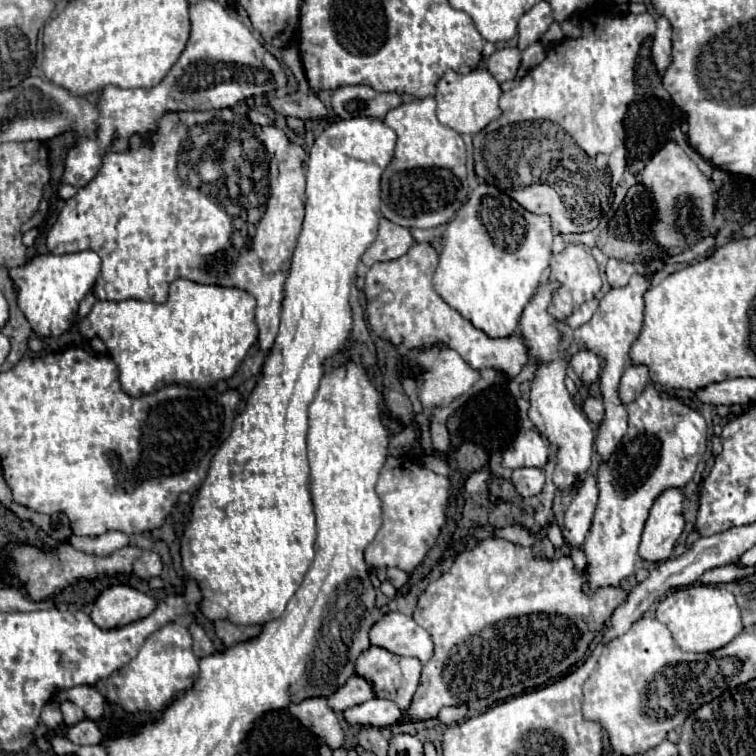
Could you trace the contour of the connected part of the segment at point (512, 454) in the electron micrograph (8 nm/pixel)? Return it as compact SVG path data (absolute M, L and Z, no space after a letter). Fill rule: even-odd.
M527 430L515 438L515 442L503 452L503 466L505 468L543 468L547 464L547 440L539 436L535 430Z

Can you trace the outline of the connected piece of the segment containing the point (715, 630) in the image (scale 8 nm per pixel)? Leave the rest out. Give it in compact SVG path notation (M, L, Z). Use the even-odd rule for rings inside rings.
M697 584L673 592L659 602L657 620L671 630L675 642L687 652L715 652L729 644L743 630L741 612L735 596L723 586Z

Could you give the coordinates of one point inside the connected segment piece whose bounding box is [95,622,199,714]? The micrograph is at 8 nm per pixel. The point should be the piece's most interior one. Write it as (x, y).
(153, 678)

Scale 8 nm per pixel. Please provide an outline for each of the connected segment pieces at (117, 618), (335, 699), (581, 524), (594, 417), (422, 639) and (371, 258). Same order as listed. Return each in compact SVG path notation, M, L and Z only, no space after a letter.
M127 584L109 586L95 600L91 620L99 628L125 626L129 622L149 616L157 606L157 600L151 594L145 594Z
M351 676L345 686L341 686L327 702L335 712L343 712L351 706L363 704L375 696L371 682L367 682L363 676Z
M589 476L577 490L571 506L563 518L563 538L571 548L579 548L589 534L593 512L597 504L597 486L595 476Z
M589 396L589 398L585 400L585 404L583 404L583 412L587 414L587 418L589 418L591 422L599 424L599 422L603 420L603 402L597 400L597 398L593 398L593 396Z
M401 612L385 614L369 632L371 644L385 648L397 656L411 656L423 664L433 654L433 640L411 616Z
M387 218L379 220L379 234L375 242L365 250L363 264L373 266L375 262L389 262L407 254L407 250L415 244L411 232L403 226L395 226Z

